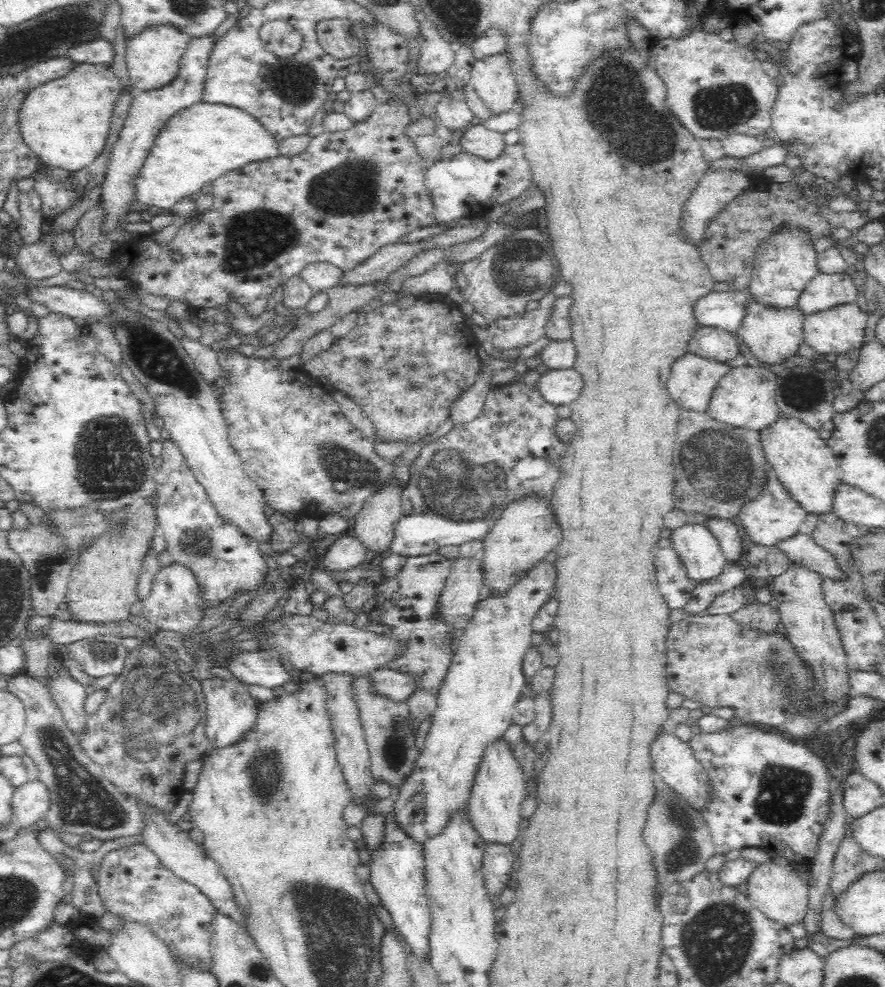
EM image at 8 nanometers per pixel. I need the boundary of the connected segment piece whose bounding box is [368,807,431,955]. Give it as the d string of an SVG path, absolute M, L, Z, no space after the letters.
M394 807L386 812L381 820L381 837L369 850L370 884L381 898L381 906L390 914L400 934L410 943L418 955L425 955L429 950L429 932L431 912L426 898L425 860L423 842L412 837L396 817Z

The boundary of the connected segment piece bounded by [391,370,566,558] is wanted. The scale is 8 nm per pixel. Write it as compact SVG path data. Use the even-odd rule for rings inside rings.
M531 370L528 376L524 376L520 382L510 384L510 386L500 386L488 390L484 406L481 413L470 422L463 425L454 425L451 430L438 440L432 442L426 441L420 452L420 458L416 458L414 466L410 466L410 482L401 492L401 518L395 525L395 539L392 542L392 553L400 557L421 556L439 552L442 548L450 545L461 545L469 540L478 540L485 538L497 518L500 518L501 510L504 510L506 503L514 498L520 498L528 492L543 492L549 500L553 493L553 488L559 482L561 476L561 466L566 446L558 438L555 431L556 421L559 419L556 413L556 406L548 404L536 392L535 384L540 374L537 371Z

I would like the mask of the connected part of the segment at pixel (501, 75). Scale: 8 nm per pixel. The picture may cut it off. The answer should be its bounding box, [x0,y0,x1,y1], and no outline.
[469,54,517,114]

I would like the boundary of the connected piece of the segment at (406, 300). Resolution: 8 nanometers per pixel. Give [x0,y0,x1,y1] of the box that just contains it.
[302,290,483,445]

